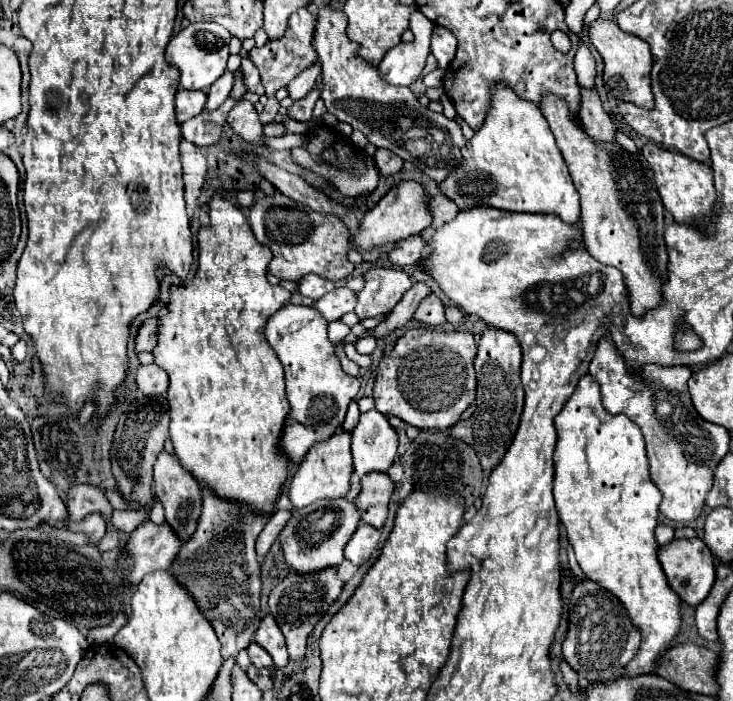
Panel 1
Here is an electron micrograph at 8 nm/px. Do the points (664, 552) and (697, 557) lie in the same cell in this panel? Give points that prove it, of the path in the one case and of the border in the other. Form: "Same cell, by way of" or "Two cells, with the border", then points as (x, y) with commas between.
Same cell, by way of (693, 553)

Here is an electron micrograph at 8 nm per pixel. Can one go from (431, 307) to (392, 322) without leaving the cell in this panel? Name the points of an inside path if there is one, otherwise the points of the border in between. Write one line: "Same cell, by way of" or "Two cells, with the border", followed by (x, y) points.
Two cells, with the border (413, 318), (414, 312), (417, 310), (417, 307), (419, 307), (419, 305), (425, 300), (425, 297), (428, 297), (432, 293)

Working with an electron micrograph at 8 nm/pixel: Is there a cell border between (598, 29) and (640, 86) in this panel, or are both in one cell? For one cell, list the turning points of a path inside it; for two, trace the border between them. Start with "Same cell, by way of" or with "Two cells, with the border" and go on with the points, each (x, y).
Same cell, by way of (610, 42), (629, 75)

